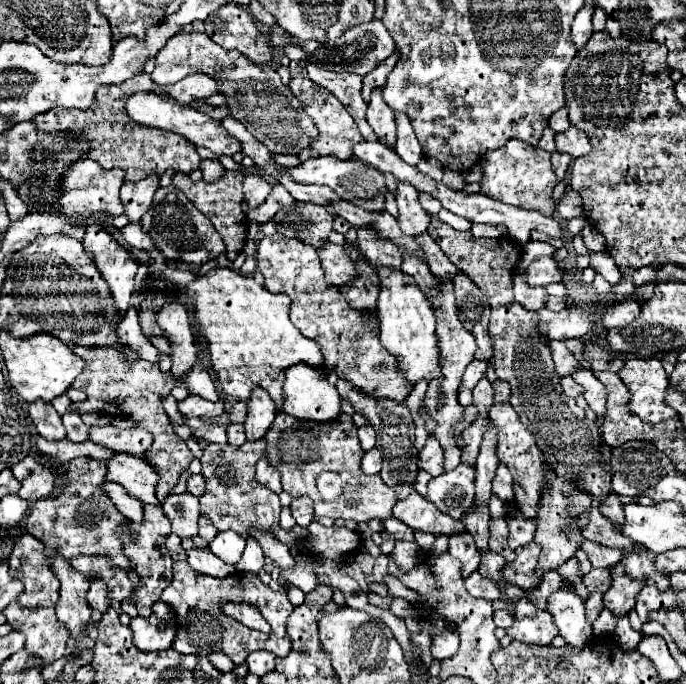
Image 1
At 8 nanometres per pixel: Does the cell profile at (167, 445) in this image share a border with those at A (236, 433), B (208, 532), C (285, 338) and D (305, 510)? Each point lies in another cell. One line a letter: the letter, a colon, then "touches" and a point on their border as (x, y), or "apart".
A: apart
B: apart
C: touches (216, 383)
D: apart

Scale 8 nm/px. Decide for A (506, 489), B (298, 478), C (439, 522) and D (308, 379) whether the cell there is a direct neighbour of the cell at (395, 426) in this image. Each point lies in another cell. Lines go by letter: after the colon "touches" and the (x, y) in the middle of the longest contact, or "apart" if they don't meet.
A: apart
B: touches (388, 485)
C: touches (406, 497)
D: touches (338, 392)

